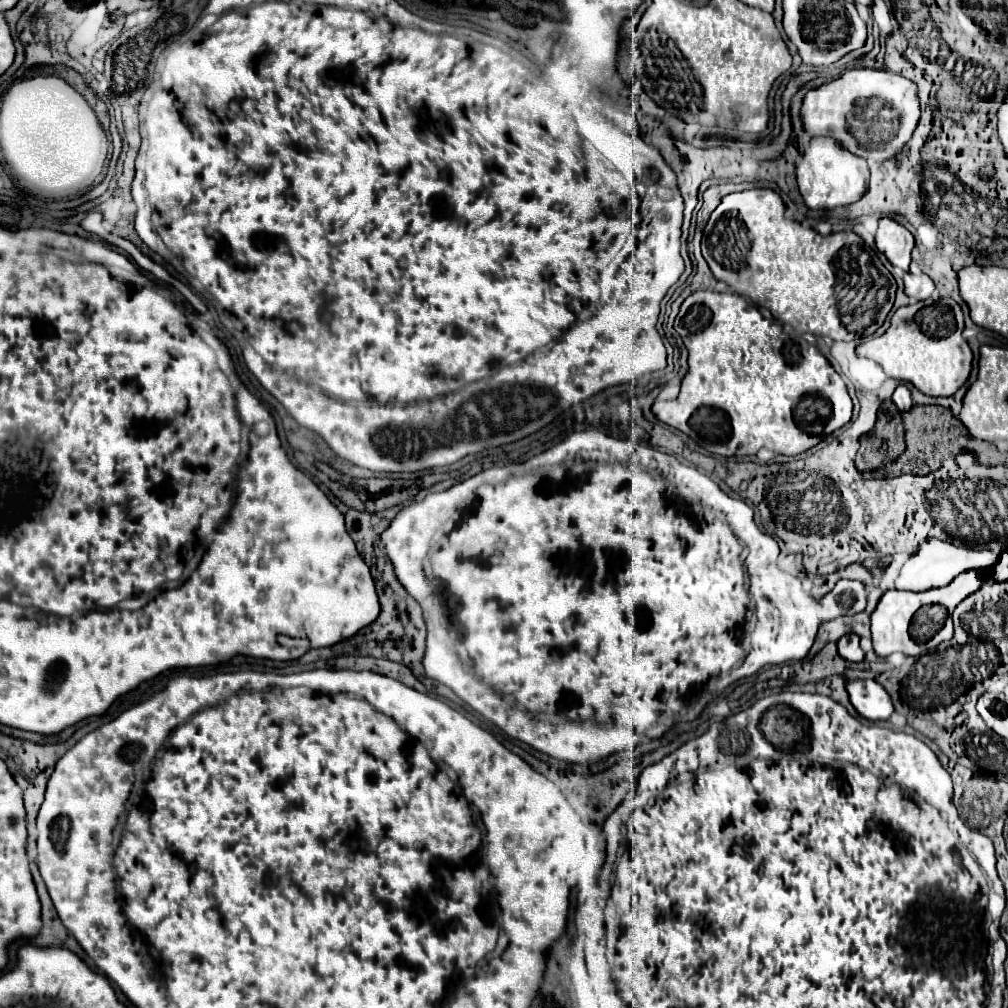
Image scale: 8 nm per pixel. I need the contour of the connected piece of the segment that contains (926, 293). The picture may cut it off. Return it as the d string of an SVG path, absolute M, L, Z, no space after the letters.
M906 273L904 275L904 285L906 285L906 295L912 301L922 301L928 299L934 291L934 281L928 275L912 275Z

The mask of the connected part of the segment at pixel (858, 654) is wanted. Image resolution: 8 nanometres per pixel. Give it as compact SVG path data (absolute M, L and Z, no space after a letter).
M844 635L840 641L838 641L838 651L840 655L846 659L846 661L864 661L864 651L860 647L860 637L858 635Z

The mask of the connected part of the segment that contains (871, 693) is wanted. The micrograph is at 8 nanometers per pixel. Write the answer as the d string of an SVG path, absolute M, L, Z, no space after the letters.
M874 679L850 681L846 685L848 695L856 711L870 721L886 721L894 713L892 699L888 691Z

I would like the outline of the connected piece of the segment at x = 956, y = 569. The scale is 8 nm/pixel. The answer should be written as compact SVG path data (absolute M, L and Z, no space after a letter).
M928 537L920 549L904 563L900 569L900 575L896 577L894 585L902 591L928 591L934 587L946 587L960 571L978 569L978 567L992 567L1002 551L990 551L990 549L978 549L978 547L964 547L954 545L952 541L942 541L936 537Z

